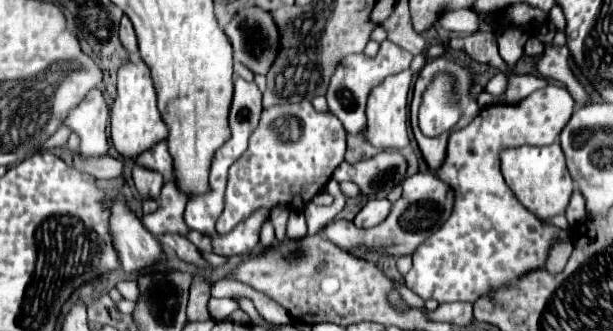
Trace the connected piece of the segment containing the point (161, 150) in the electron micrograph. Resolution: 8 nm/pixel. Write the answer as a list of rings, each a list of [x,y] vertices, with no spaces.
[[[165,141],[157,143],[153,149],[145,151],[143,155],[139,155],[135,163],[139,167],[145,167],[145,169],[161,173],[165,181],[173,179],[173,159],[171,159],[171,155],[167,151],[167,143]]]

